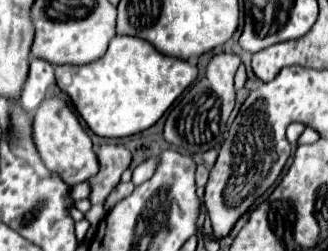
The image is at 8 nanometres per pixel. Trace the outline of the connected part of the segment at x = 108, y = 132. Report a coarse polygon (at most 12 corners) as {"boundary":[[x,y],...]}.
{"boundary":[[115,36],[57,86],[103,138],[151,128],[195,66]]}

